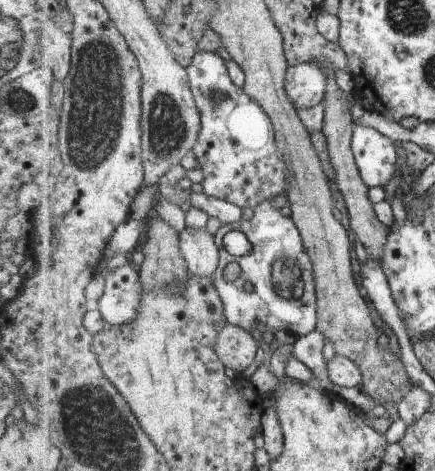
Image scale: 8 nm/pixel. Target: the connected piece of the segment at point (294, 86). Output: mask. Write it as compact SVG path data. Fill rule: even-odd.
M303 63L288 68L285 88L297 110L323 102L327 86L328 76L316 64Z

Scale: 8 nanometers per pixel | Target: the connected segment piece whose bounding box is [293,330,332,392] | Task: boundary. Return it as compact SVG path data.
M315 330L295 340L293 356L306 364L313 372L313 380L307 382L307 386L315 390L329 391L331 380L327 374L328 364L325 362L326 336L319 330Z

